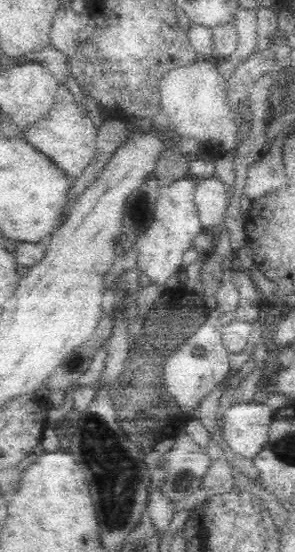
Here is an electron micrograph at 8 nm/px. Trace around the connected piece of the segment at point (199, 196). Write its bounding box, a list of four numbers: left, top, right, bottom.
[192,176,228,229]

